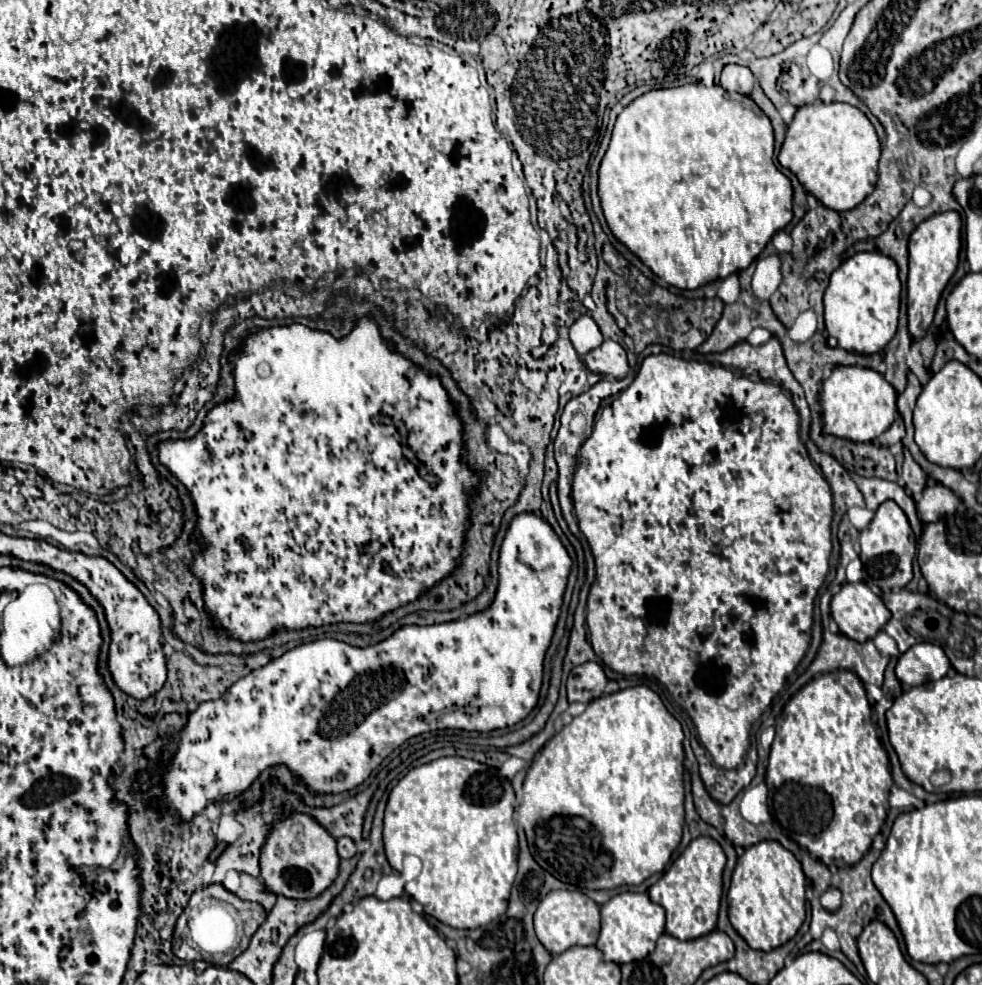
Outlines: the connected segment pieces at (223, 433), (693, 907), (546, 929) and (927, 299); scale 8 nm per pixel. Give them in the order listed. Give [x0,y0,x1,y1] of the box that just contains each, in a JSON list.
[[156,315,484,643],[648,837,726,941],[534,891,600,955],[907,211,960,339]]

